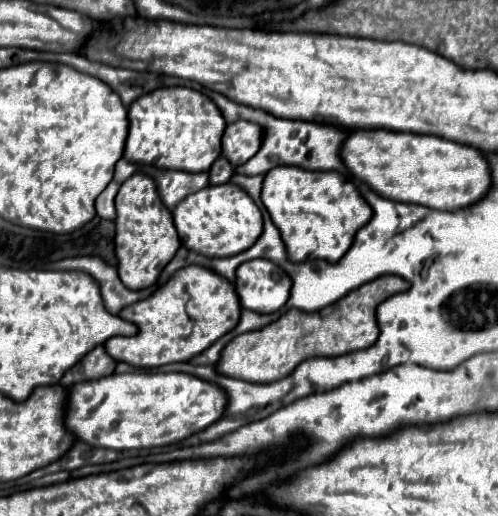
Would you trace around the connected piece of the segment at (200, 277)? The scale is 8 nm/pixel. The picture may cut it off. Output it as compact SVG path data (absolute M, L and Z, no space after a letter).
M190 265L178 269L162 287L148 299L132 303L118 313L122 319L134 323L138 333L134 337L112 337L104 343L106 353L134 367L162 367L168 363L190 361L216 339L236 327L240 319L240 301L234 285L210 269Z

